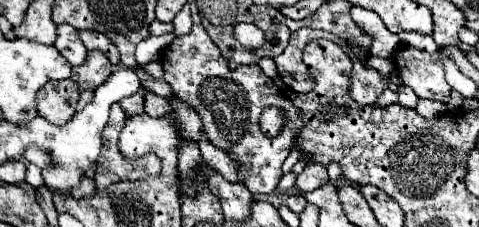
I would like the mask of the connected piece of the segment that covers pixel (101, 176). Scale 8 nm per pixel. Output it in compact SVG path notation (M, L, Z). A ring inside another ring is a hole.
M112 104L109 120L102 132L102 152L94 176L98 188L106 188L118 180L140 180L150 174L160 174L160 158L156 158L156 154L146 154L136 160L128 160L120 154L118 130L122 130L125 122L120 104Z

